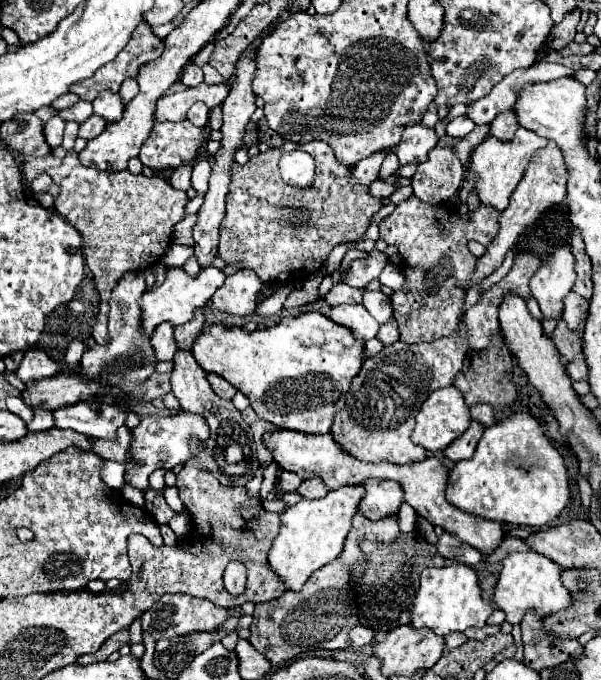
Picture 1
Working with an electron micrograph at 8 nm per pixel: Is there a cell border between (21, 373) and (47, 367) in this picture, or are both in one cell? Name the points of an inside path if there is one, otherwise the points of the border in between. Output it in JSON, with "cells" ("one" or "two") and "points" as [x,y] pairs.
{"cells":"one","points":[[34,371]]}

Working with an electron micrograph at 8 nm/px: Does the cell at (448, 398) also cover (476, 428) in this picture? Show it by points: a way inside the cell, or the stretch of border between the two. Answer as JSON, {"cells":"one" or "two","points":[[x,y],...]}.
{"cells":"two","points":[[444,452],[452,441],[458,439],[468,429],[471,418]]}

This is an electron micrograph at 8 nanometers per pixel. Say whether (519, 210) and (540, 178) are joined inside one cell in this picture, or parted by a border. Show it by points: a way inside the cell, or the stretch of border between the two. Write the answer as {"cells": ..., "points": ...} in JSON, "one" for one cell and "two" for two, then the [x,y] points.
{"cells":"one","points":[[521,218],[529,214]]}

